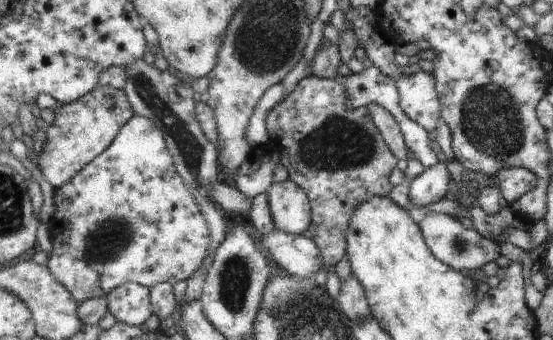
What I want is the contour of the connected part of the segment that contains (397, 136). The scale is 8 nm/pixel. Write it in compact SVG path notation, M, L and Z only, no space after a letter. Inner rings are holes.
M369 103L367 109L369 109L370 117L373 117L373 121L381 131L381 135L388 143L389 149L393 151L393 155L396 155L398 159L407 160L410 149L407 147L403 133L401 133L401 127L395 121L392 113L387 111L383 105L377 105L377 103Z

